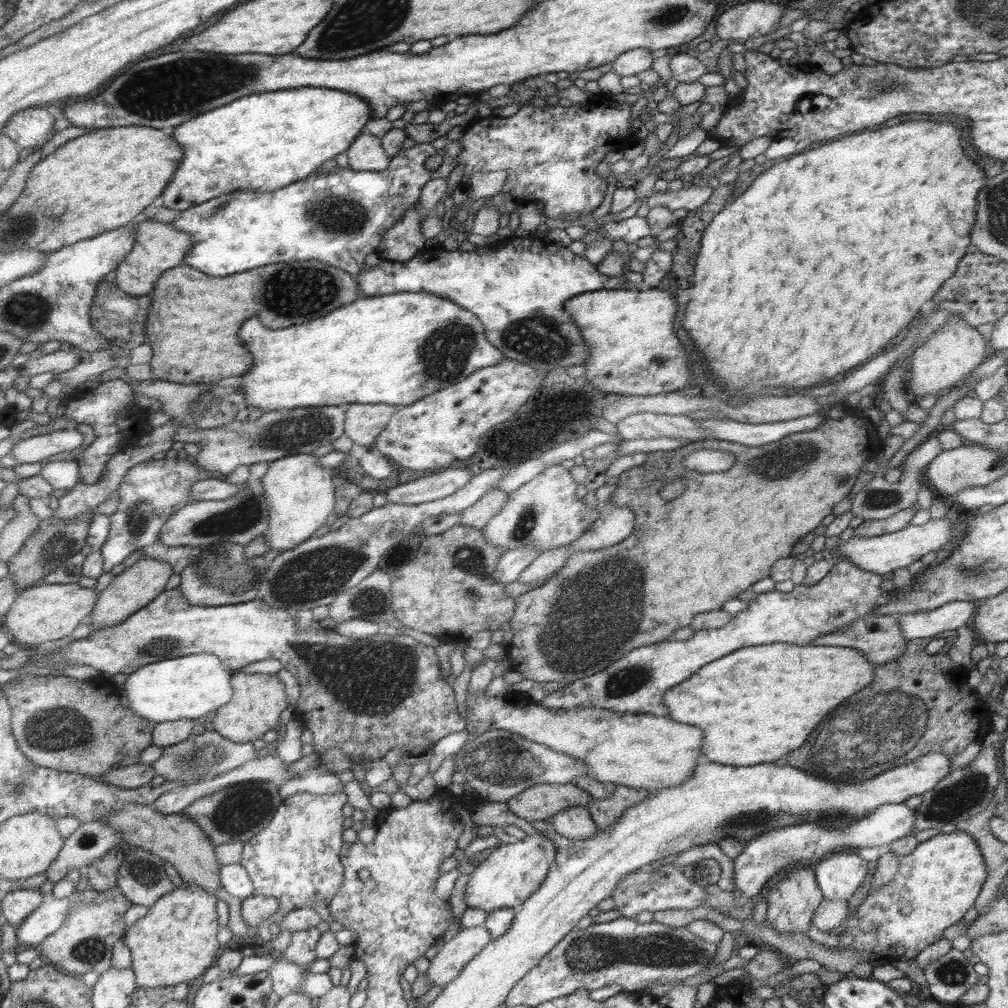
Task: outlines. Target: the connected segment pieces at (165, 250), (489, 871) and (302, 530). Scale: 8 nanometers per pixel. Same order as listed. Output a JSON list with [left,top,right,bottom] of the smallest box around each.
[[115,220,192,296],[463,834,555,912],[260,454,336,550]]

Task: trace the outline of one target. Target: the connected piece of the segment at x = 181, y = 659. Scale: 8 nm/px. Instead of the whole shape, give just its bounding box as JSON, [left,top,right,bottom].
[123,654,232,724]

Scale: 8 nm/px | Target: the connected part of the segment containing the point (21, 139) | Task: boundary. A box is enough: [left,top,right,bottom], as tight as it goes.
[2,107,53,149]

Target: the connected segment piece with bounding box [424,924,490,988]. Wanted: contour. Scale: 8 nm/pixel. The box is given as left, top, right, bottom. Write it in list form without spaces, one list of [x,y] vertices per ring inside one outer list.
[[[482,924],[459,929],[455,937],[445,942],[430,959],[429,968],[424,972],[429,986],[443,988],[449,984],[489,941],[490,934]]]

